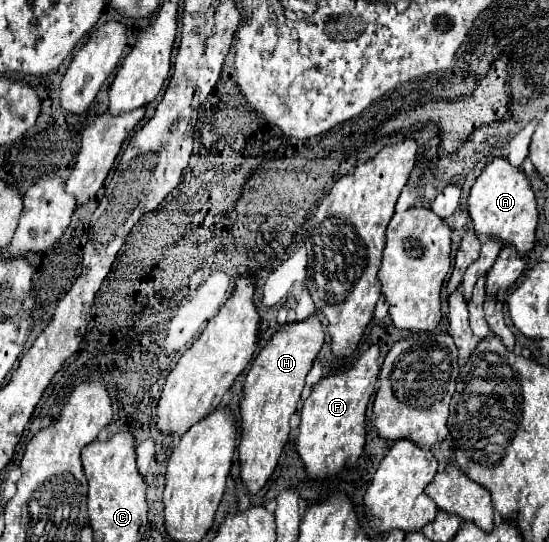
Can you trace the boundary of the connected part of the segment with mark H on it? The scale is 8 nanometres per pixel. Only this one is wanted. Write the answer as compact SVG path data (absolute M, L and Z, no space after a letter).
M317 315L305 321L279 325L269 343L251 363L245 379L243 399L241 399L241 479L249 493L255 495L267 479L273 475L275 465L283 453L289 439L289 419L297 411L297 403L305 385L305 377L313 367L313 361L323 345L323 327Z

